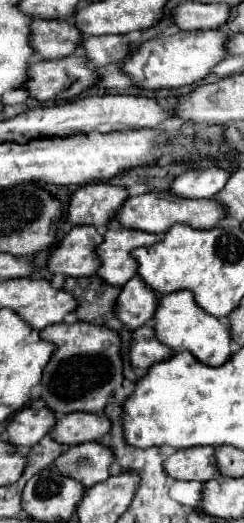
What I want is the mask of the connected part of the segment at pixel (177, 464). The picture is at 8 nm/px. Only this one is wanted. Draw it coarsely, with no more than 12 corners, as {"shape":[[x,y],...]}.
{"shape":[[180,449],[164,461],[172,479],[204,483],[218,475],[214,449]]}

